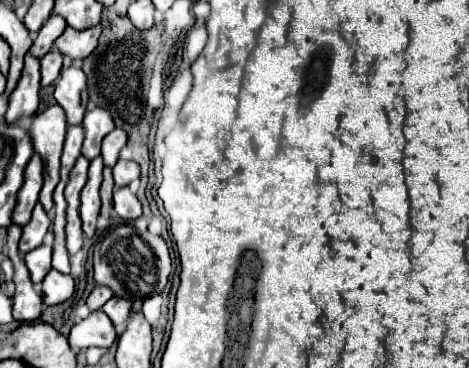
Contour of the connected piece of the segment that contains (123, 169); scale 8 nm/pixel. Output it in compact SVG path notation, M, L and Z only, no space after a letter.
M119 160L113 166L113 178L115 178L115 186L129 186L133 180L139 178L139 164L137 162L129 162L129 160Z

